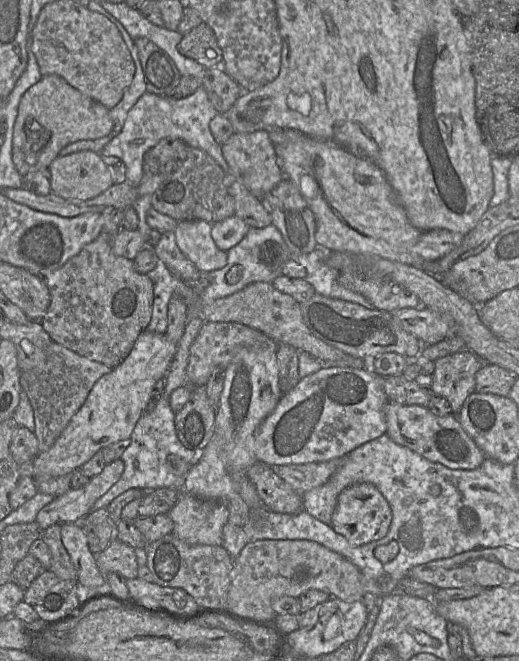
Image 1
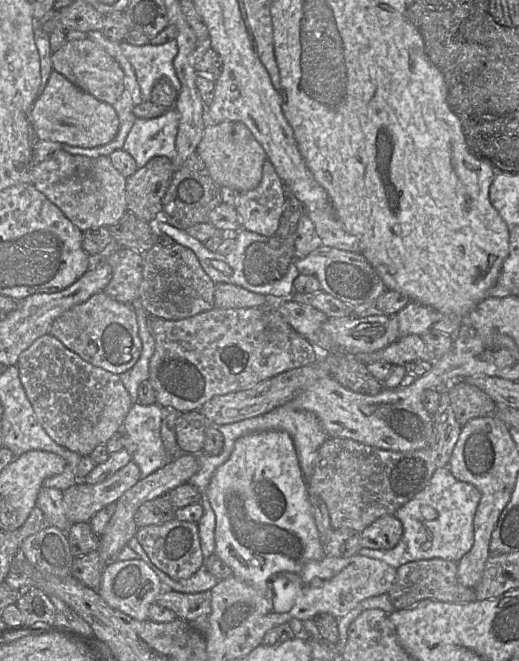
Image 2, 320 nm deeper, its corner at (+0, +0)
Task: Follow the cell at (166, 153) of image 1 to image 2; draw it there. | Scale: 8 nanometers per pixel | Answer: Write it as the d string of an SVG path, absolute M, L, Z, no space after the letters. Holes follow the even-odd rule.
M154 156L125 180L127 212L151 223L160 217L162 198L174 173L172 161Z

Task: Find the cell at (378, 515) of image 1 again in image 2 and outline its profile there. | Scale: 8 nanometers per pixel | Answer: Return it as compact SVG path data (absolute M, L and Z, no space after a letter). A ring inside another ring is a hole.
M384 515L376 519L360 532L363 548L390 550L400 541L403 526L394 515Z

